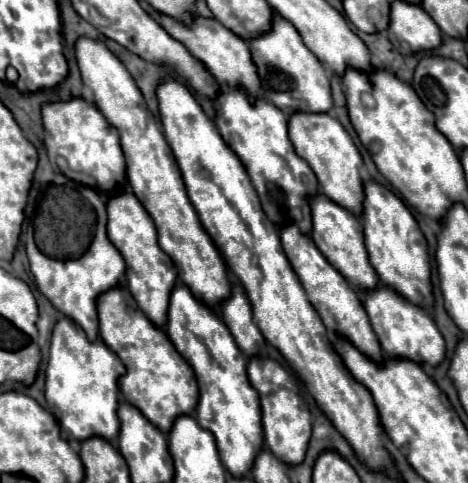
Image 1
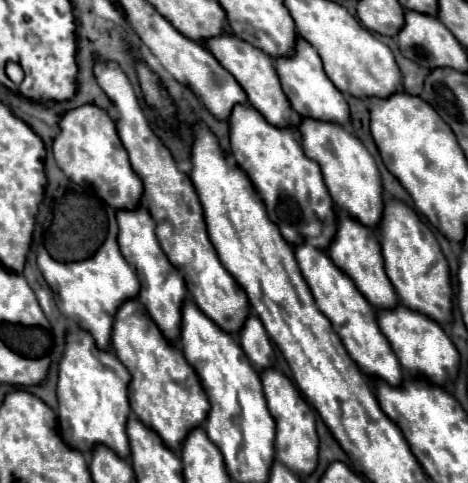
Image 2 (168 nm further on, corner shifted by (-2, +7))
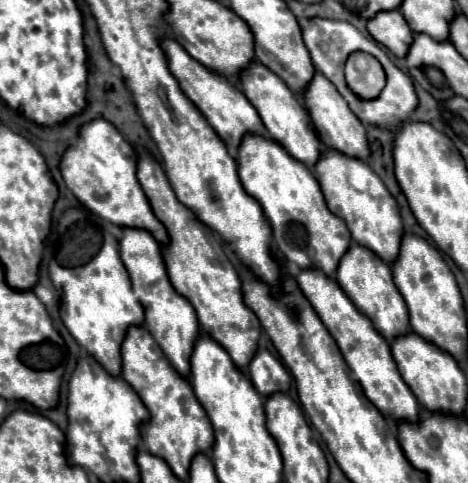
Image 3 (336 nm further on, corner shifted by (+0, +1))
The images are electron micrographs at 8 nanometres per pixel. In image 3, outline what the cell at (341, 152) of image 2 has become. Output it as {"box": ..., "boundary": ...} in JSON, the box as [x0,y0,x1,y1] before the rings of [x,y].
{"box":[312,148,404,264],"boundary":[[[322,148],[320,158],[312,170],[328,202],[328,210],[332,210],[332,214],[346,222],[352,240],[360,246],[370,248],[390,264],[392,258],[396,258],[396,246],[400,246],[400,234],[404,234],[404,228],[398,214],[398,204],[390,196],[378,174],[364,160],[350,158],[332,148]]]}

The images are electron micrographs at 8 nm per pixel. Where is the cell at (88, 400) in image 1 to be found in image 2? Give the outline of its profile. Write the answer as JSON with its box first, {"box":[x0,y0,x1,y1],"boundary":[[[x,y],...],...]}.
{"box":[58,330,130,458],"boundary":[[[86,330],[68,332],[58,370],[58,420],[64,442],[78,452],[92,452],[96,446],[106,446],[120,458],[130,458],[126,436],[126,422],[130,416],[128,382],[130,372],[114,352],[100,350]]]}

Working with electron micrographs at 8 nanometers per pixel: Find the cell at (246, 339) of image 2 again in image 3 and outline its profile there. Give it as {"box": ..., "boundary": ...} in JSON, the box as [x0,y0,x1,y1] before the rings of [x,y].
{"box":[248,348,290,396],"boundary":[[[264,348],[256,350],[254,358],[248,364],[248,374],[256,390],[266,396],[272,394],[272,390],[286,392],[290,386],[290,374],[284,368],[284,364]]]}

